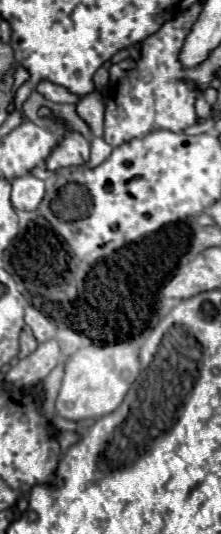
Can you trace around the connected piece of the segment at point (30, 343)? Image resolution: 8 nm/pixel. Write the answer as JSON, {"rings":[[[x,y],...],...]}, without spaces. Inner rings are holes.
{"rings":[[[25,326],[25,328],[23,328],[23,332],[21,332],[21,340],[19,340],[19,342],[21,342],[21,352],[19,352],[19,360],[27,358],[27,356],[29,356],[31,352],[35,352],[35,350],[37,350],[37,346],[39,346],[29,326]]]}

